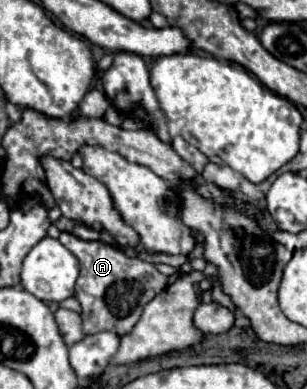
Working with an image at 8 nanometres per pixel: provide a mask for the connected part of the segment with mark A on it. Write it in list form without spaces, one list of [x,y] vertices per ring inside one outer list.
[[[67,231],[61,233],[59,241],[79,261],[75,299],[81,303],[83,331],[87,335],[99,331],[113,331],[117,335],[129,333],[139,321],[143,307],[167,285],[167,277],[161,275],[151,263],[141,259],[129,259],[113,245],[107,245],[103,241],[85,241]]]

